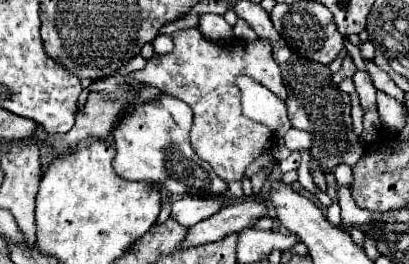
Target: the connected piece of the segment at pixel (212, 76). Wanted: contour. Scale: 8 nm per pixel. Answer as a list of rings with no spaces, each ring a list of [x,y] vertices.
[[[198,28],[178,30],[172,34],[174,50],[168,54],[152,56],[142,70],[130,74],[114,74],[92,82],[86,104],[76,112],[76,124],[66,134],[48,134],[46,140],[38,142],[50,148],[54,156],[66,156],[78,148],[82,140],[98,138],[110,140],[114,128],[122,120],[124,112],[132,106],[154,102],[158,96],[174,96],[184,100],[194,112],[194,124],[190,130],[190,142],[194,152],[206,160],[212,170],[226,182],[242,180],[248,164],[274,142],[270,128],[244,118],[240,110],[240,94],[234,86],[238,74],[248,74],[262,82],[268,90],[276,92],[278,98],[286,100],[286,88],[280,78],[280,68],[272,58],[270,42],[256,40],[244,42],[234,40],[230,46],[220,46],[206,40]]]

